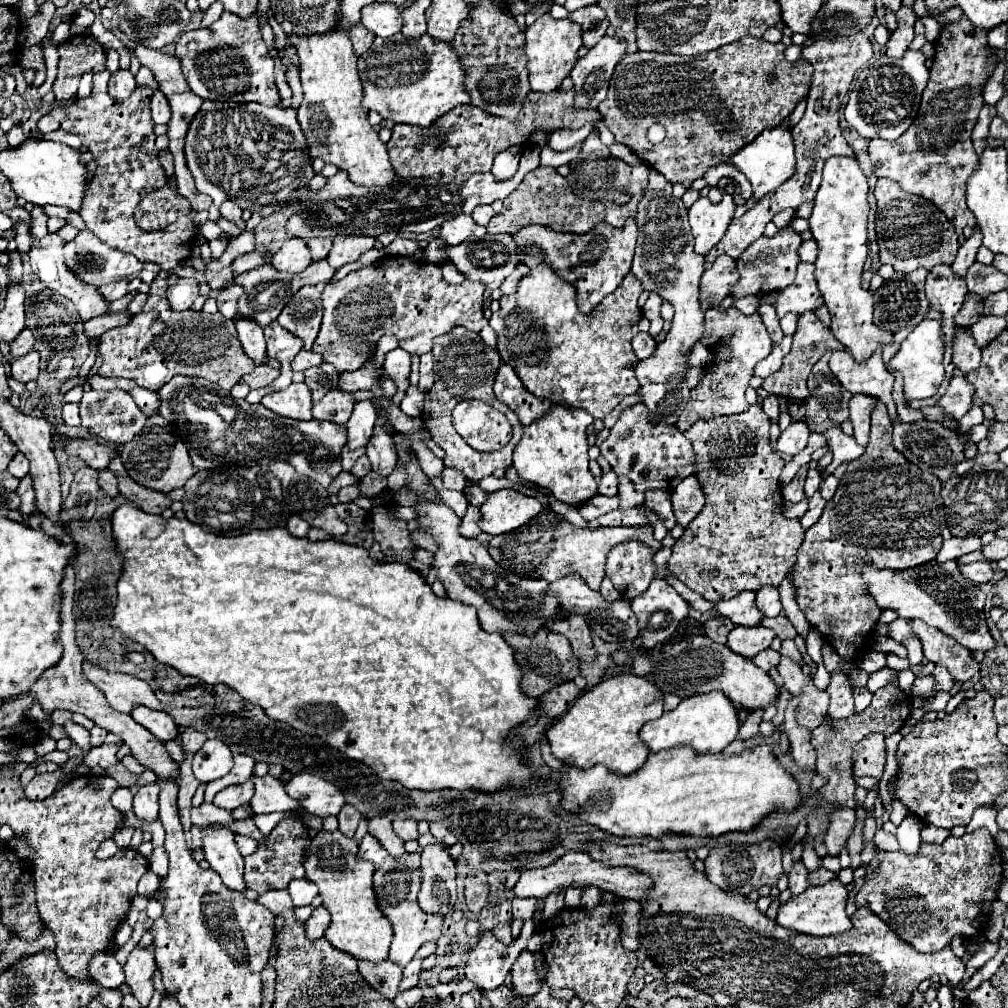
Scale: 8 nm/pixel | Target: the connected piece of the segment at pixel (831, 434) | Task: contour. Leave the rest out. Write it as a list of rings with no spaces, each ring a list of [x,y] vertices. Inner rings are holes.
[[[806,419],[806,423],[811,432],[825,434],[827,444],[833,450],[833,462],[825,468],[825,476],[829,476],[841,462],[851,462],[851,460],[855,460],[855,458],[861,456],[863,446],[859,448],[859,444],[855,442],[855,438],[853,436],[845,436],[839,426],[831,424],[831,420],[825,420],[821,424],[816,424]]]

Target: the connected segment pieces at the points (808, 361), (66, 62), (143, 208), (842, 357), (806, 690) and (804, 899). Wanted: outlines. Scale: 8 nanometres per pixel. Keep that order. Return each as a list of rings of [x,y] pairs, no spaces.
[[[803,312],[799,316],[799,324],[797,324],[797,332],[793,334],[793,346],[791,346],[791,352],[789,356],[783,360],[783,366],[779,372],[775,372],[773,376],[765,378],[763,380],[763,388],[767,392],[773,392],[777,396],[783,396],[783,398],[807,398],[809,396],[809,390],[807,390],[807,376],[813,368],[813,364],[827,352],[827,350],[845,350],[843,344],[839,344],[835,338],[833,338],[833,332],[829,328],[823,326],[821,320],[817,320],[815,312]]]
[[[79,34],[61,42],[57,52],[59,74],[53,84],[53,94],[57,102],[71,102],[77,94],[81,76],[95,66],[105,64],[105,50],[93,36]]]
[[[167,178],[163,188],[149,192],[135,208],[135,222],[141,230],[161,230],[173,224],[177,218],[187,216],[191,204],[177,190],[173,190],[173,180]]]
[[[879,348],[865,362],[857,362],[849,352],[833,352],[829,368],[845,386],[845,390],[849,390],[851,394],[869,394],[885,402],[891,422],[899,420],[895,402],[891,398],[895,378],[885,368]]]
[[[781,658],[781,664],[777,666],[777,670],[785,682],[783,686],[795,698],[799,698],[799,706],[795,708],[797,724],[809,730],[815,730],[819,722],[823,722],[827,716],[827,706],[829,706],[827,692],[819,690],[813,684],[813,678],[803,674],[801,666],[791,658]]]
[[[839,878],[829,880],[823,886],[809,886],[803,894],[791,896],[785,904],[779,906],[775,922],[783,928],[791,928],[801,934],[811,934],[811,936],[831,936],[831,934],[843,934],[851,930],[851,920],[845,914],[845,904],[847,904],[847,894],[849,890],[839,882]]]

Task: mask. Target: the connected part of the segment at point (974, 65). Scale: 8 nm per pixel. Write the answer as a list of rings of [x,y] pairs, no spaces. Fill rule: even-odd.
[[[961,18],[957,24],[945,24],[941,28],[941,36],[935,40],[935,58],[933,58],[933,66],[929,70],[931,76],[929,76],[927,88],[923,90],[919,116],[907,128],[907,132],[903,136],[899,136],[895,142],[885,142],[881,138],[879,140],[875,138],[869,144],[869,158],[873,162],[873,174],[877,178],[881,178],[881,176],[891,178],[905,192],[927,198],[949,218],[949,222],[955,228],[975,228],[977,226],[975,216],[967,208],[963,186],[965,186],[971,170],[975,170],[975,162],[977,162],[977,152],[971,144],[971,130],[973,130],[977,116],[979,116],[979,110],[983,106],[981,88],[993,72],[993,66],[987,62],[987,56],[989,56],[989,52],[987,52],[987,30],[979,30],[979,28],[971,26],[971,22],[967,22],[967,18]],[[925,134],[927,136],[943,136],[945,134],[947,138],[937,146]]]

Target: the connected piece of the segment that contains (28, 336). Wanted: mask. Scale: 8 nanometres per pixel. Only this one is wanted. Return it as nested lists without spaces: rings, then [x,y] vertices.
[[[25,328],[17,338],[15,342],[11,342],[11,354],[13,358],[19,358],[19,356],[25,356],[27,352],[31,352],[35,346],[35,336],[29,328]]]

